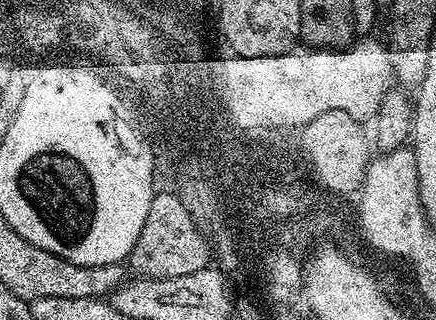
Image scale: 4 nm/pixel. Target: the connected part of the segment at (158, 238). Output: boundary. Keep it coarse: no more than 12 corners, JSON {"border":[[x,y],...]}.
{"border":[[153,195],[130,268],[182,278],[209,267],[209,241],[185,207]]}

